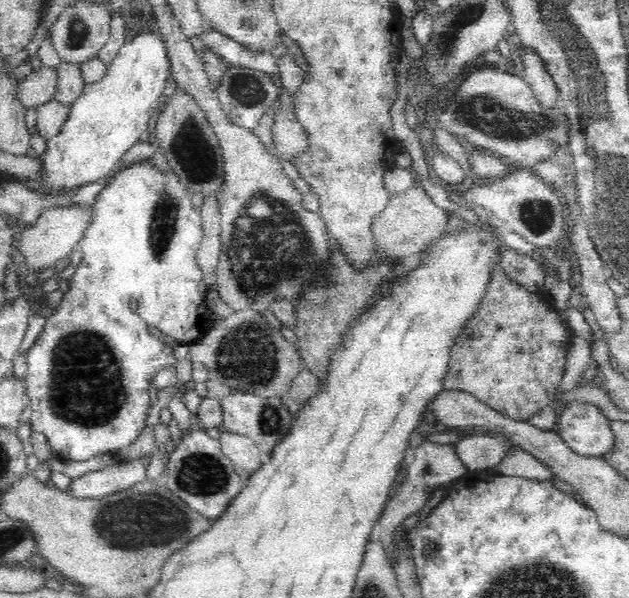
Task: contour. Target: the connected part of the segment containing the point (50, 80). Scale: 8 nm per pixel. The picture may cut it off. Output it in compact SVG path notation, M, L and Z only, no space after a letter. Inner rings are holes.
M37 66L23 81L19 81L17 96L25 109L37 107L55 98L57 70L47 66Z

